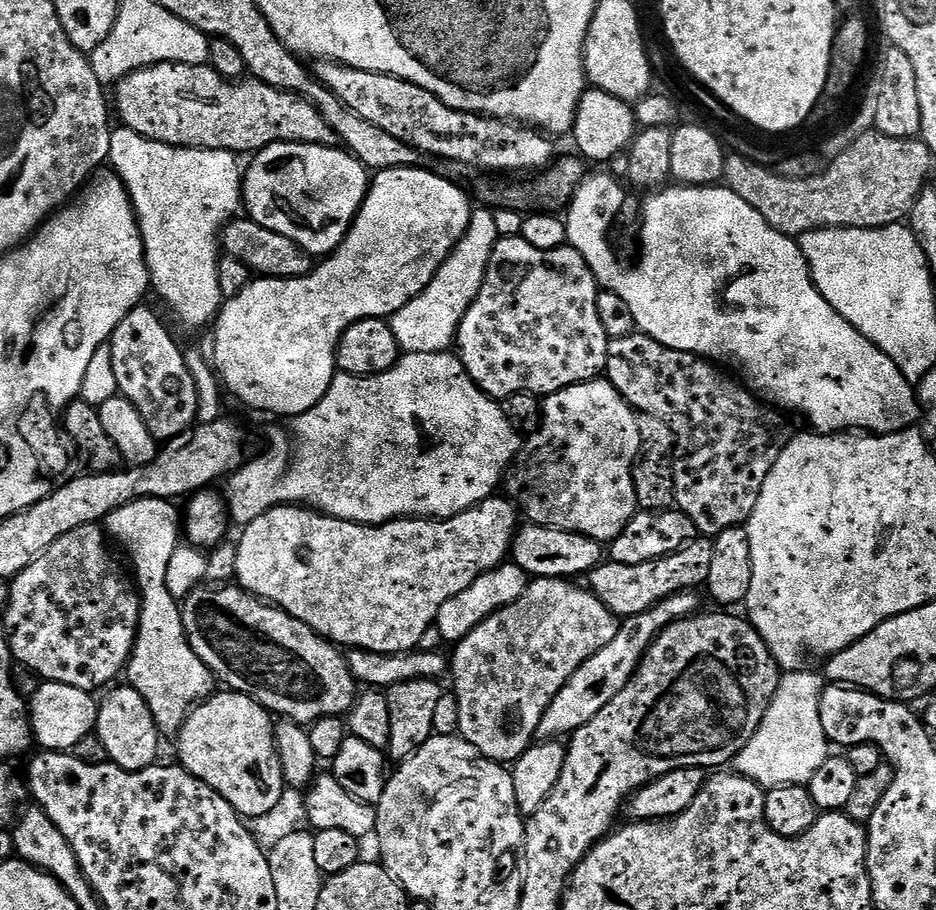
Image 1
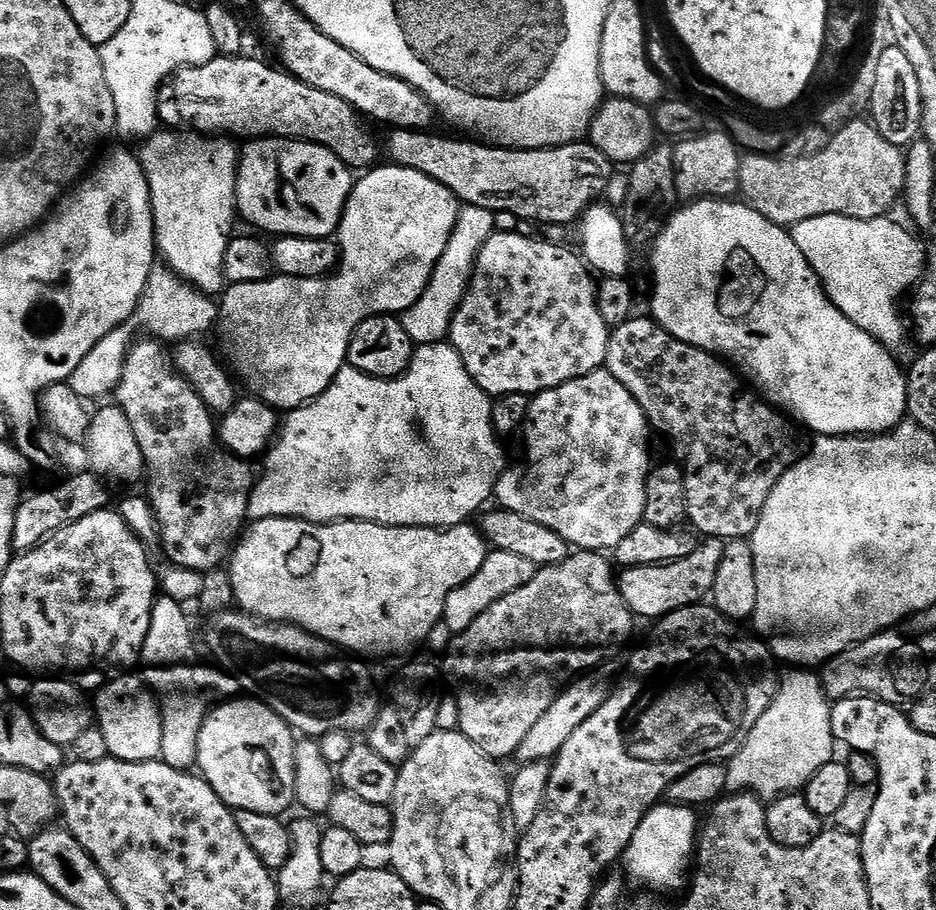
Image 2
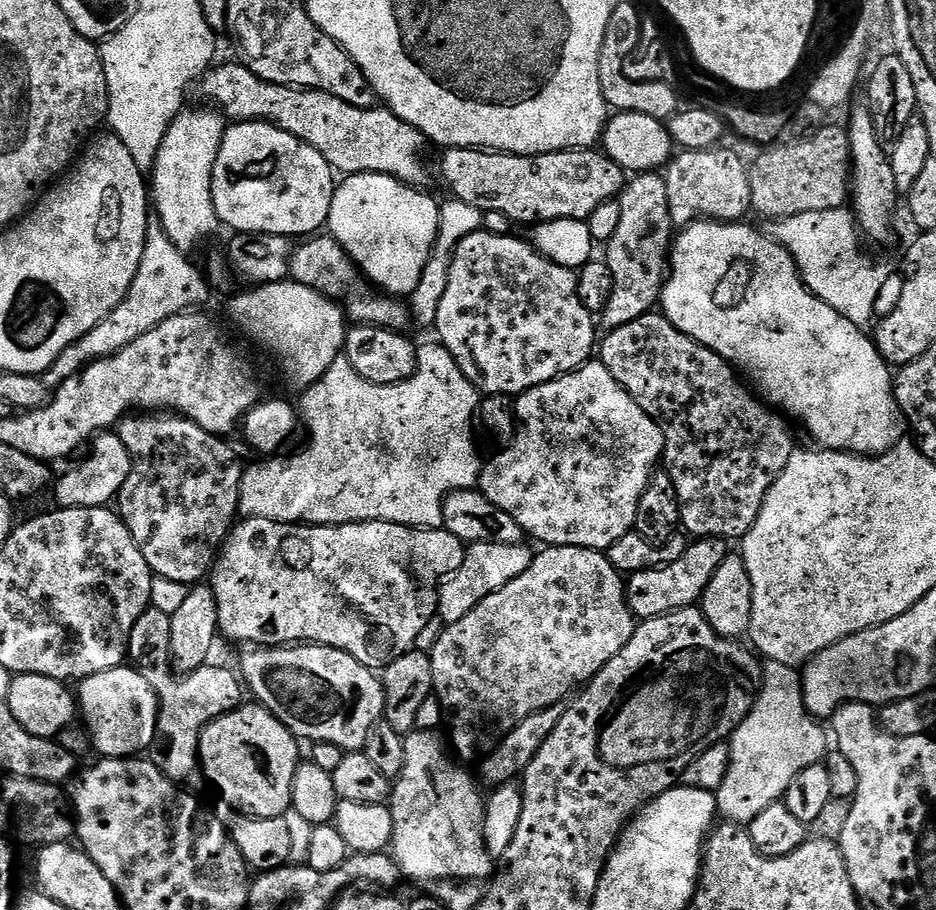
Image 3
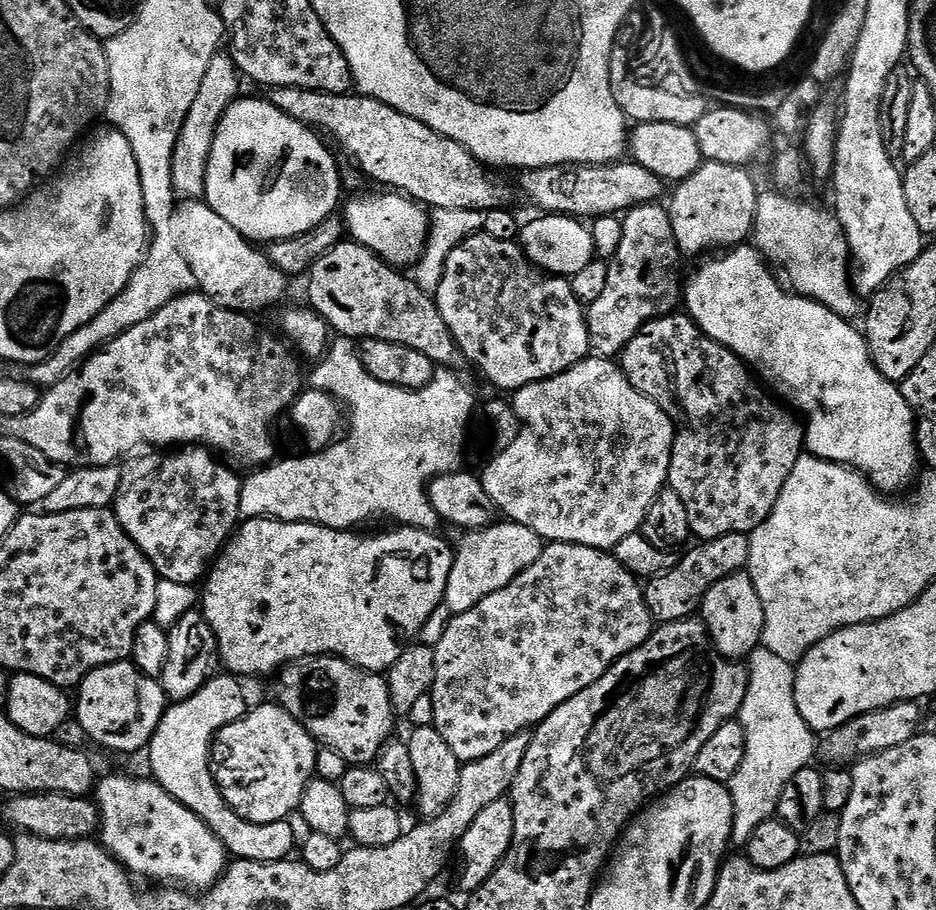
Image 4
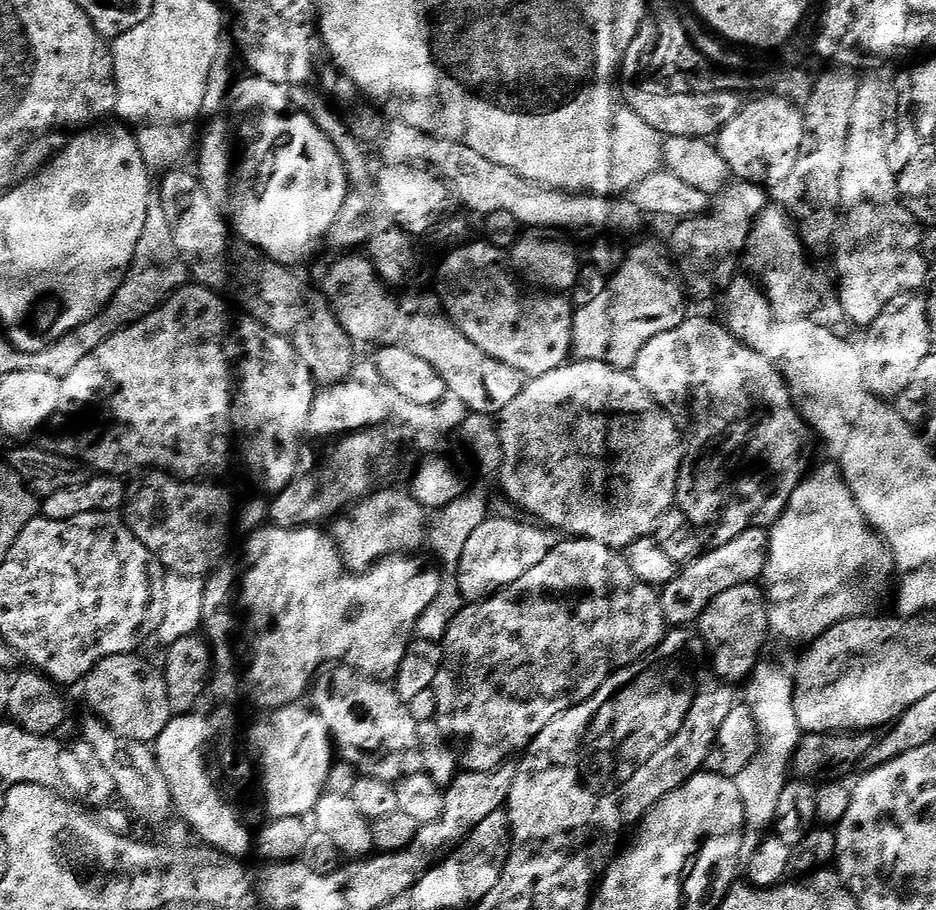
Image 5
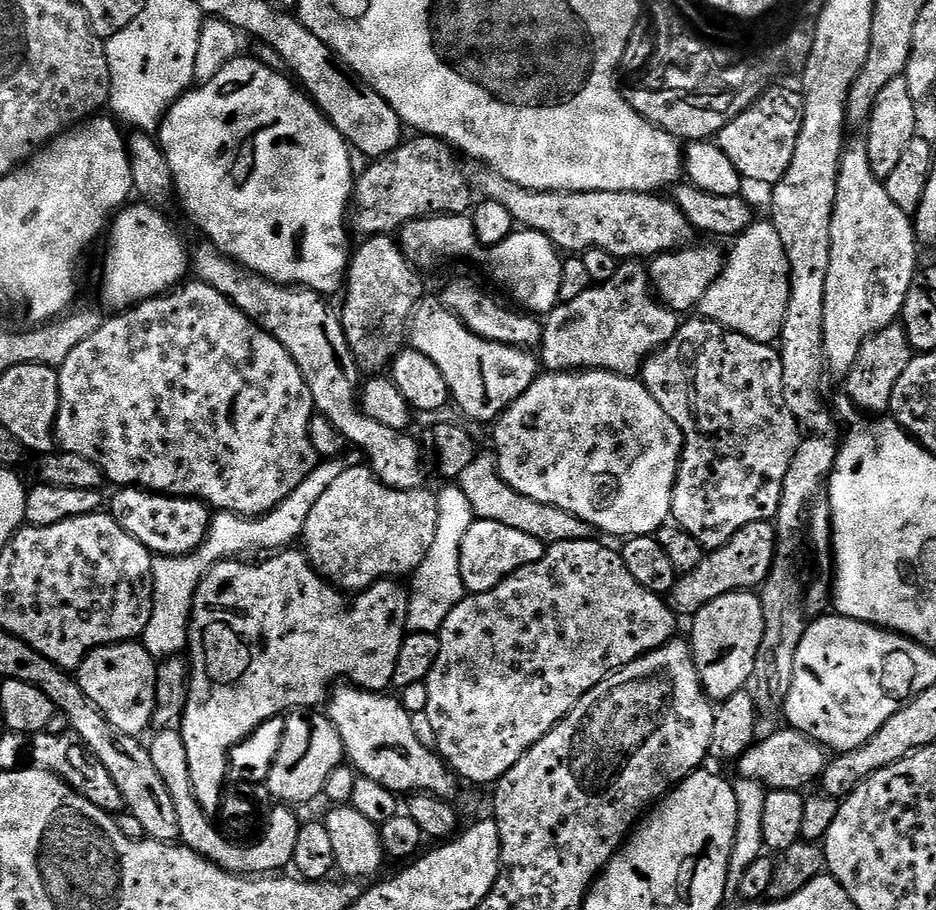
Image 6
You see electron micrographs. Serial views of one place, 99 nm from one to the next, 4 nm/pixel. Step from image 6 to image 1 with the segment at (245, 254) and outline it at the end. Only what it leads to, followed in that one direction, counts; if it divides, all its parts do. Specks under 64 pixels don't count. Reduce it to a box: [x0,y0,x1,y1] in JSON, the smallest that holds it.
[242,144,370,258]

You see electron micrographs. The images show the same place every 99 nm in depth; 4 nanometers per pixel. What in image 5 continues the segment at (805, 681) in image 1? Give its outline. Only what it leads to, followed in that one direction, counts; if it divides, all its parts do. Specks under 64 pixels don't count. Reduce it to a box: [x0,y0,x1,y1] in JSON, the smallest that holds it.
[734,662,802,854]

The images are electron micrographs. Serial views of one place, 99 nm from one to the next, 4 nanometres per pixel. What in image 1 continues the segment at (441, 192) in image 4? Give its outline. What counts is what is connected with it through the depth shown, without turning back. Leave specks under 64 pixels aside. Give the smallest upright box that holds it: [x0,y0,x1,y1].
[114,60,337,154]

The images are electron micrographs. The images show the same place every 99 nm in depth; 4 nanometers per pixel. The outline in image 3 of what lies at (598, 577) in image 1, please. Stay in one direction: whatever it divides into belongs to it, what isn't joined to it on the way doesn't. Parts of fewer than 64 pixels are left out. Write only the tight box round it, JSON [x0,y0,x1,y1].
[626,538,729,622]

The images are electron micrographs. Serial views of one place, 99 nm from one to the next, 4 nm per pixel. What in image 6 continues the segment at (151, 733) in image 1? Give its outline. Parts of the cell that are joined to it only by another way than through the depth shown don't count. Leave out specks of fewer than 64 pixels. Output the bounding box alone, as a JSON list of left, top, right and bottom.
[78,643,157,737]

